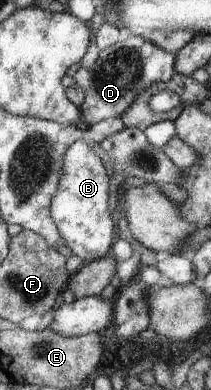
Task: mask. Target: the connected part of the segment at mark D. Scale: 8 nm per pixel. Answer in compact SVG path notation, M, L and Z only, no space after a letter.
M141 35L124 36L116 44L101 50L93 66L75 72L74 82L85 90L85 100L80 107L81 120L75 124L92 127L103 119L120 118L145 88L169 82L177 74L176 64L175 53L155 46Z

